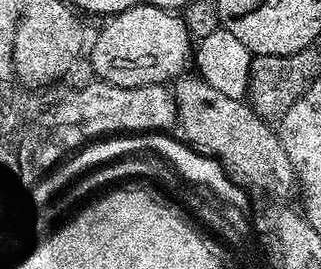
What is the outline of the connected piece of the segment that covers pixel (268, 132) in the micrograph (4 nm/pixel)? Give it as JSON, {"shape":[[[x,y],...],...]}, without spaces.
{"shape":[[[181,76],[175,79],[174,93],[177,104],[178,130],[183,141],[201,152],[219,160],[229,171],[241,174],[260,190],[284,198],[298,186],[296,169],[286,156],[279,133],[267,121],[259,118],[247,101],[225,96],[199,76]]]}

